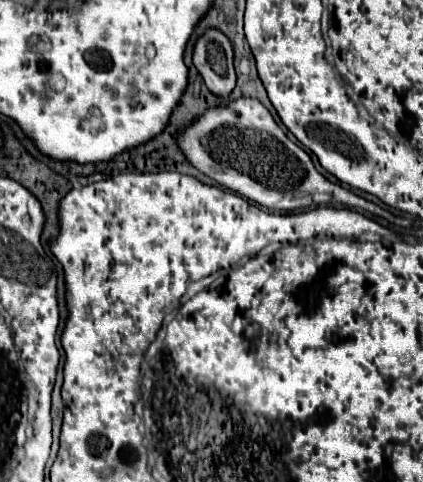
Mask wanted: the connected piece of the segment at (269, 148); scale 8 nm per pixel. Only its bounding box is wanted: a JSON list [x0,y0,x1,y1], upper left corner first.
[180,99,400,225]

